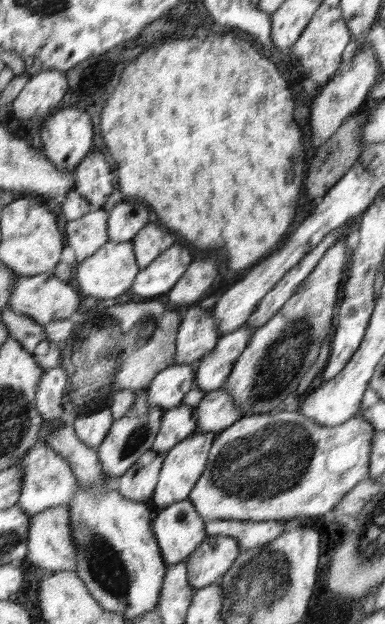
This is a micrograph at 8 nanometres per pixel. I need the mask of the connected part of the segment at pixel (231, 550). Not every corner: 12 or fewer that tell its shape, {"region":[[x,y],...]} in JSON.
{"region":[[207,536],[185,559],[198,590],[228,573],[240,552],[235,539]]}

